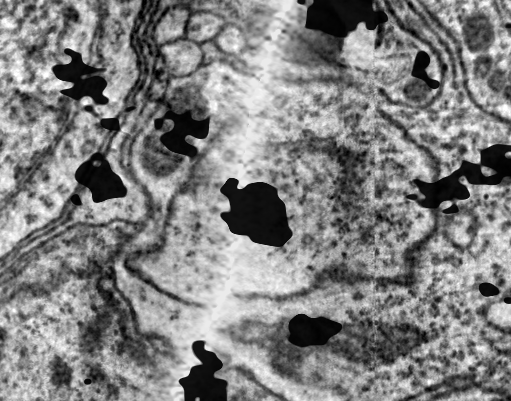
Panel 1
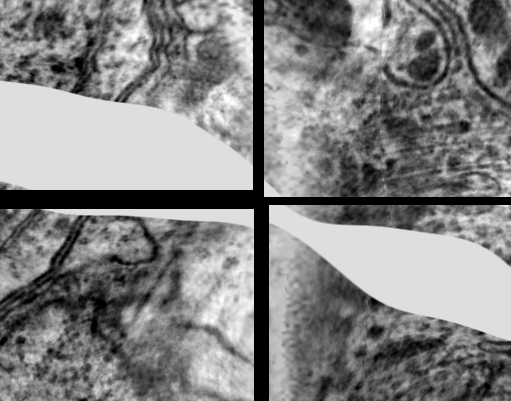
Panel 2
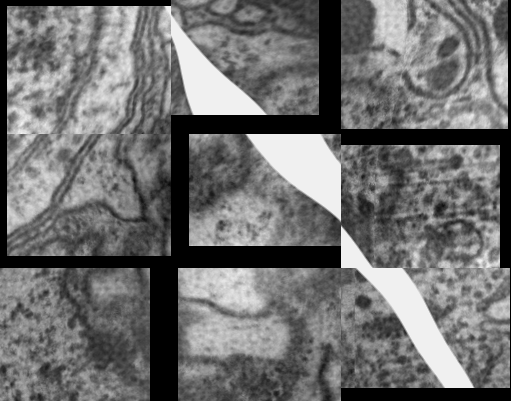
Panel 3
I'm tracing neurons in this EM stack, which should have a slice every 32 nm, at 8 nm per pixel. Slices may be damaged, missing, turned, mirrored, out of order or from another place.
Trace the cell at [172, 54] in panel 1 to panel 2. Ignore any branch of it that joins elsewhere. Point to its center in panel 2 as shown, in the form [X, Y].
[200, 14]

